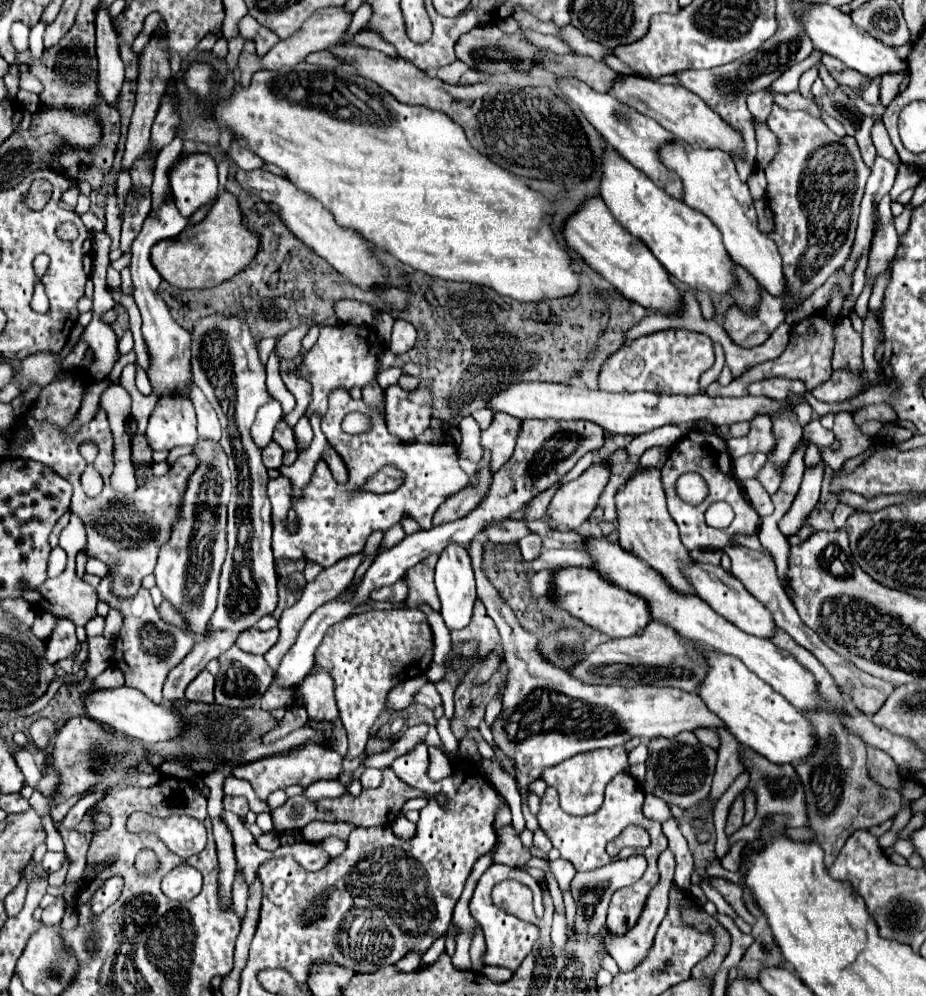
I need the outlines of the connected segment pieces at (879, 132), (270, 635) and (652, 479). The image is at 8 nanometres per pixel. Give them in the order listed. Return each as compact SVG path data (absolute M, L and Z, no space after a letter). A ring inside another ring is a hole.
M879 120L879 124L874 124L871 131L871 137L877 154L883 156L890 162L893 162L893 164L899 168L901 160L899 160L897 150L895 150L894 146L892 145L889 134L881 120Z
M249 628L249 630L243 630L239 634L237 646L241 650L245 650L245 652L263 656L277 642L277 636L279 636L279 630L277 628L271 628L271 630L255 630L255 628Z
M641 468L637 474L629 476L629 480L619 488L617 496L617 532L619 532L619 544L641 556L651 568L661 572L665 580L679 592L691 594L693 588L685 580L685 576L679 570L681 562L689 562L689 552L679 540L679 530L673 518L667 512L665 492L661 486L661 472L657 468Z

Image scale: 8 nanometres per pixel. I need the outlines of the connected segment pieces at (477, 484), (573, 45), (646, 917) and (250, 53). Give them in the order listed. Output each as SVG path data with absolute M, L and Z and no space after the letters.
M485 450L483 458L477 466L477 472L475 472L475 482L469 488L463 488L461 492L449 496L437 508L437 512L433 516L433 524L437 526L437 524L457 520L457 518L463 518L465 514L469 514L479 504L479 500L483 496L487 496L489 484L491 484L491 452Z
M571 24L559 28L559 38L561 38L573 52L577 52L577 54L589 54L589 56L593 56L595 60L601 60L603 54L607 52L601 44L585 38L585 36L581 36Z
M669 850L661 852L657 864L659 864L659 872L661 872L661 884L655 886L653 892L649 894L647 908L643 910L643 914L639 918L639 924L633 926L633 930L629 930L625 936L613 936L609 930L603 930L601 942L607 948L607 952L613 956L613 960L617 962L619 970L631 970L631 968L635 968L635 964L641 962L641 958L649 952L649 948L653 944L653 938L655 938L655 932L657 932L657 928L659 928L659 924L661 924L661 920L663 920L663 916L667 912L667 894L669 894L669 888L673 884L673 868L675 868L673 852L669 852Z
M247 40L247 42L245 42L245 48L243 48L241 56L239 56L241 84L247 86L247 84L251 82L253 72L259 70L259 68L261 68L261 64L259 64L259 60L257 60L257 56L255 56L255 42L253 42L253 40Z

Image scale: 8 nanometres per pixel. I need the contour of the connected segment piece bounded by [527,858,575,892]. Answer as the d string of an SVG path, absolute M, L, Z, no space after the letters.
M531 858L527 864L529 864L529 866L535 866L535 868L541 868L541 864L543 864L543 870L551 872L551 874L555 876L555 880L559 882L559 888L561 888L563 892L569 892L569 884L571 884L571 880L573 880L573 876L575 876L573 864L569 864L569 862L563 860L563 858L553 860L553 862L551 862L551 860L541 860L541 858Z

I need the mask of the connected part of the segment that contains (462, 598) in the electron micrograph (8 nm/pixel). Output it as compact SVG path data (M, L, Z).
M449 544L437 562L435 568L435 586L437 594L441 600L441 616L447 624L449 630L459 630L465 628L471 622L471 612L473 612L473 602L477 598L475 594L475 580L473 580L473 568L469 560L469 552L465 546L459 544Z

